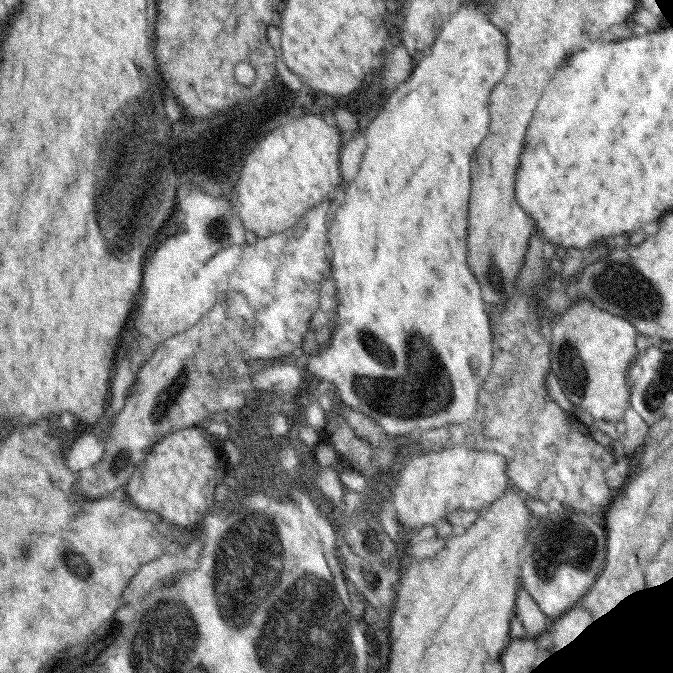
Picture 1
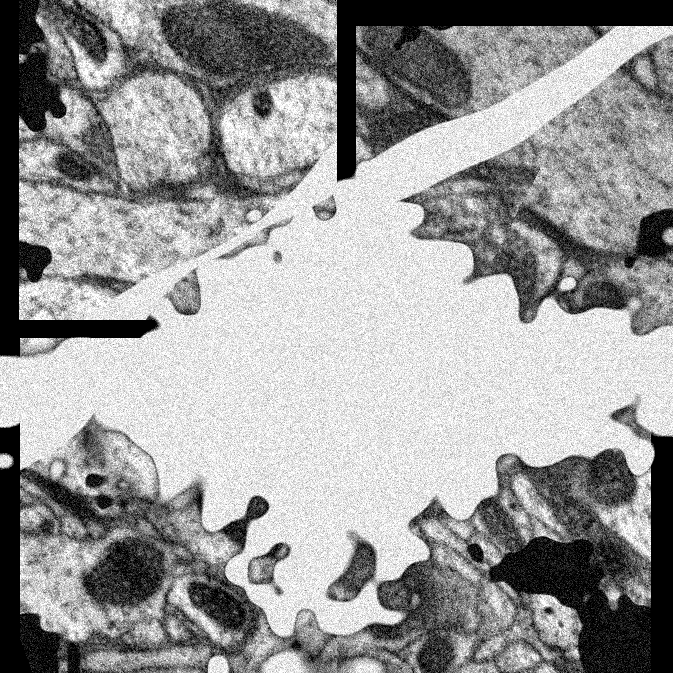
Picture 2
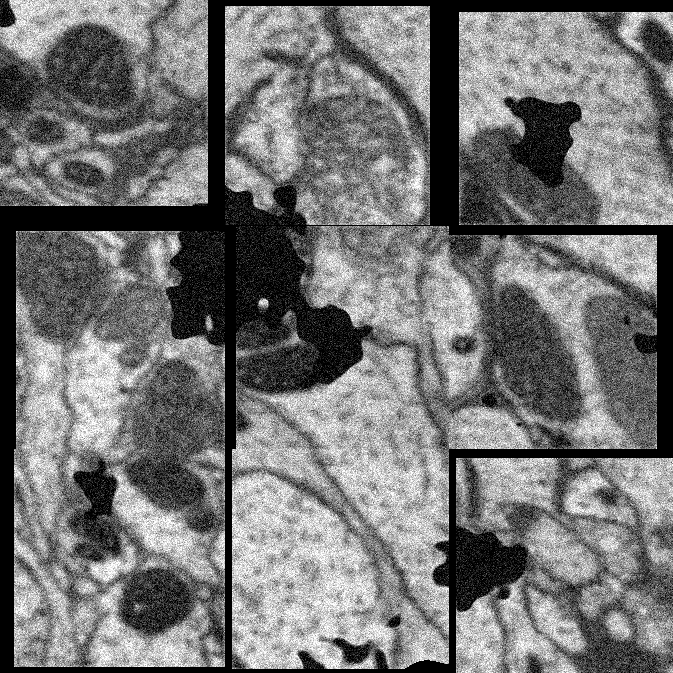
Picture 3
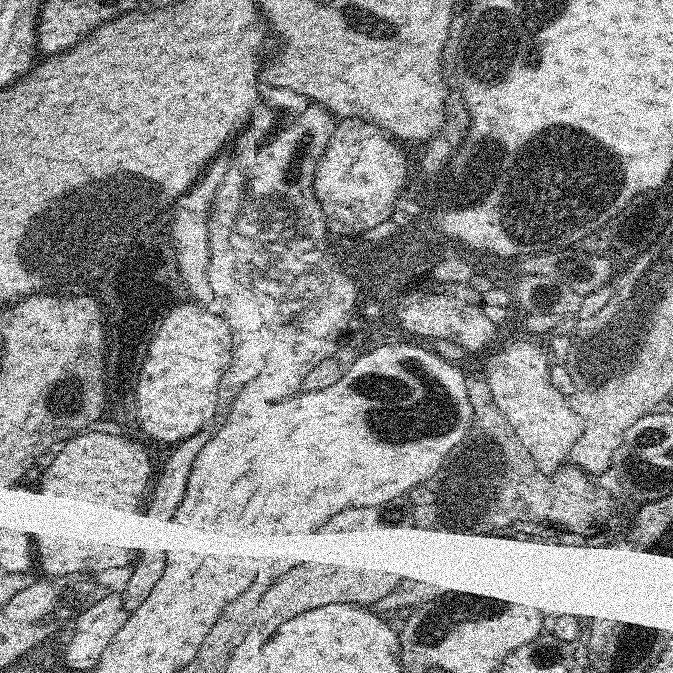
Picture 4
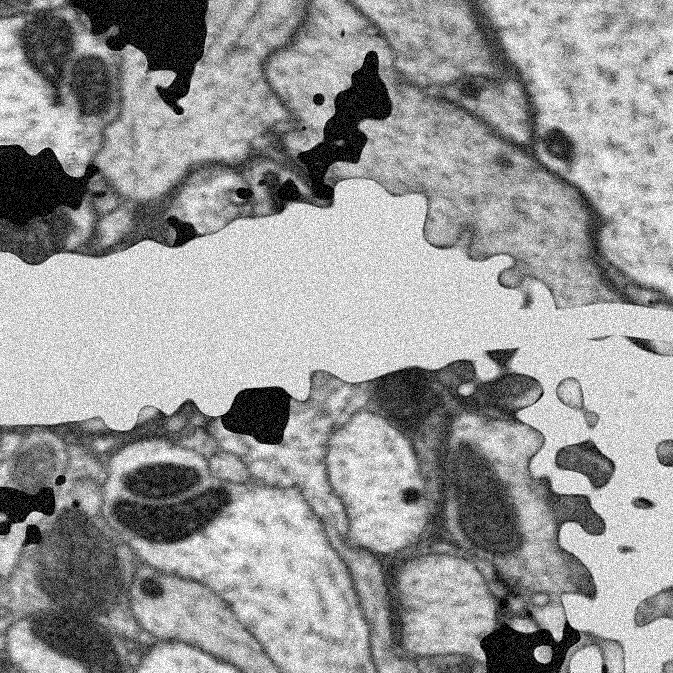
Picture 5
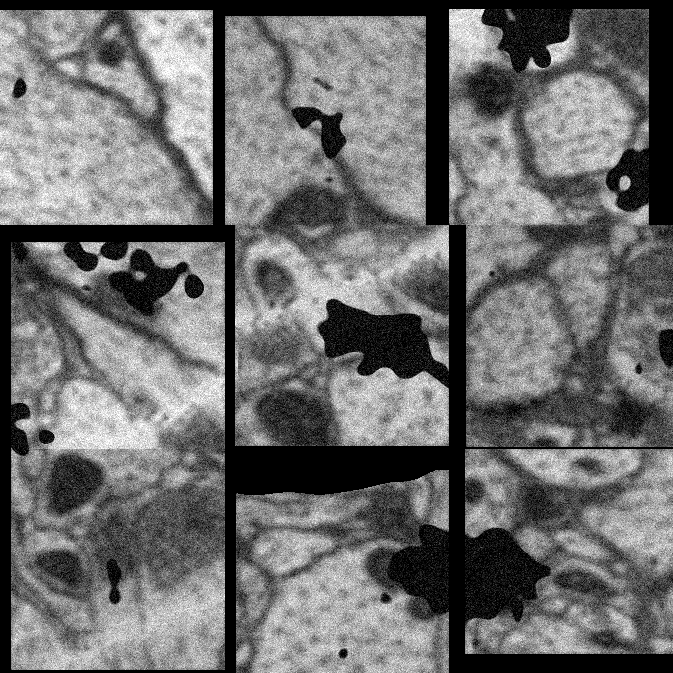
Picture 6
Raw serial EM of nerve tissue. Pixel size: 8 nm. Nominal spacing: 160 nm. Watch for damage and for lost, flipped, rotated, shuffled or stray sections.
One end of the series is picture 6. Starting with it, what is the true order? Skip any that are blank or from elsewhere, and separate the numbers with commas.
6, 2, 3, 5, 4, 1

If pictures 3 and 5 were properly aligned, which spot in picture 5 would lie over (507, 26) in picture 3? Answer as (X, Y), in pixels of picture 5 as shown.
(429, 151)

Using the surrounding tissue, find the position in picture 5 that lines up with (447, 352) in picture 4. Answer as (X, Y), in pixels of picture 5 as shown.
(103, 435)

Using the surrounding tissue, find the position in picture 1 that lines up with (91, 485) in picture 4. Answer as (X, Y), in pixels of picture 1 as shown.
(332, 27)

